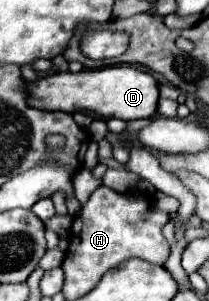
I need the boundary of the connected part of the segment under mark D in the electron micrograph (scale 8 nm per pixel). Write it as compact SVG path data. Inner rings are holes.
M121 64L121 66L111 66L111 68L99 68L99 70L81 70L77 74L59 72L59 74L41 78L37 82L31 82L29 84L29 104L39 110L63 111L69 112L69 114L83 112L93 118L118 118L125 121L149 119L157 112L159 88L157 88L157 78L153 74Z

